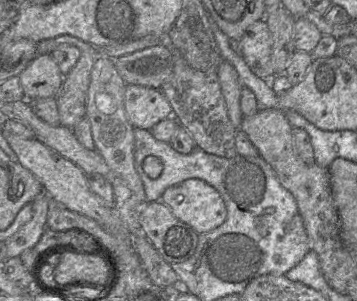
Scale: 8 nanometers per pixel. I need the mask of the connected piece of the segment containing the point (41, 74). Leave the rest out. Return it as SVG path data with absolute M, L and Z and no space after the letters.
M38 54L18 77L27 100L56 97L64 79L51 54Z

